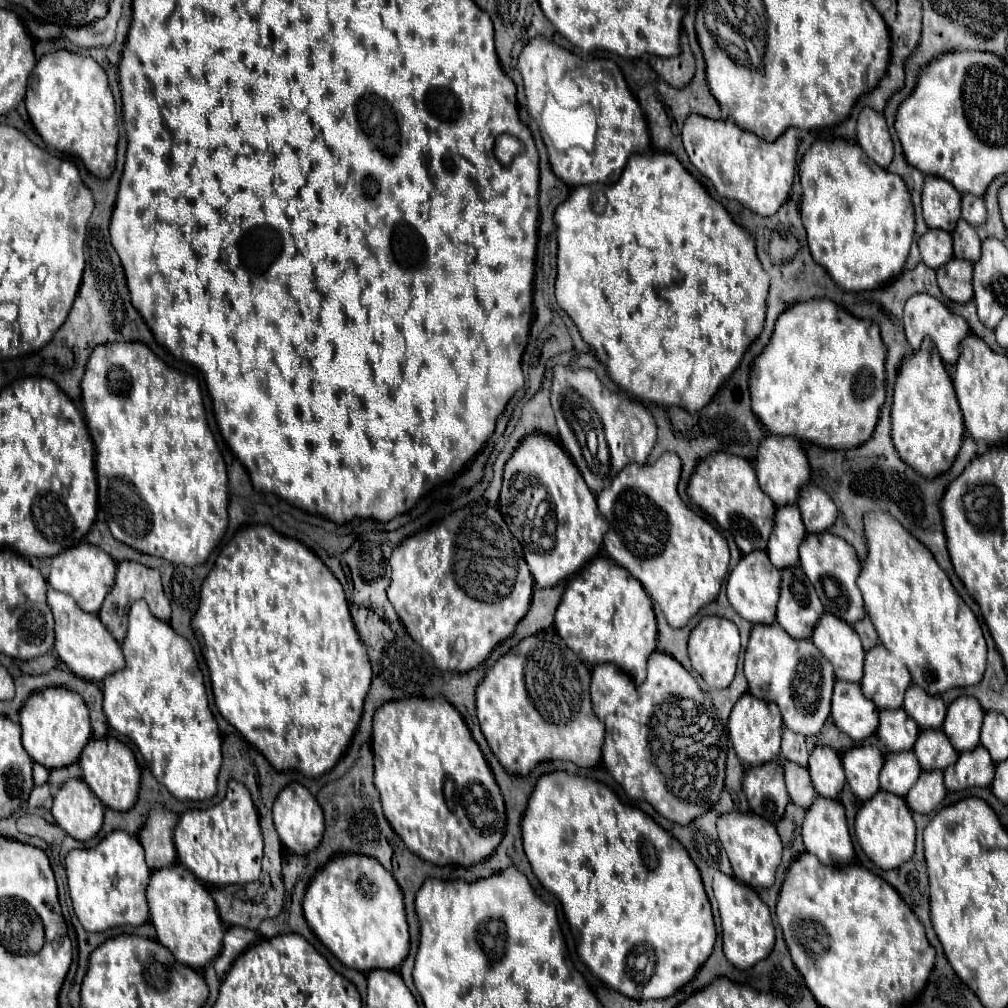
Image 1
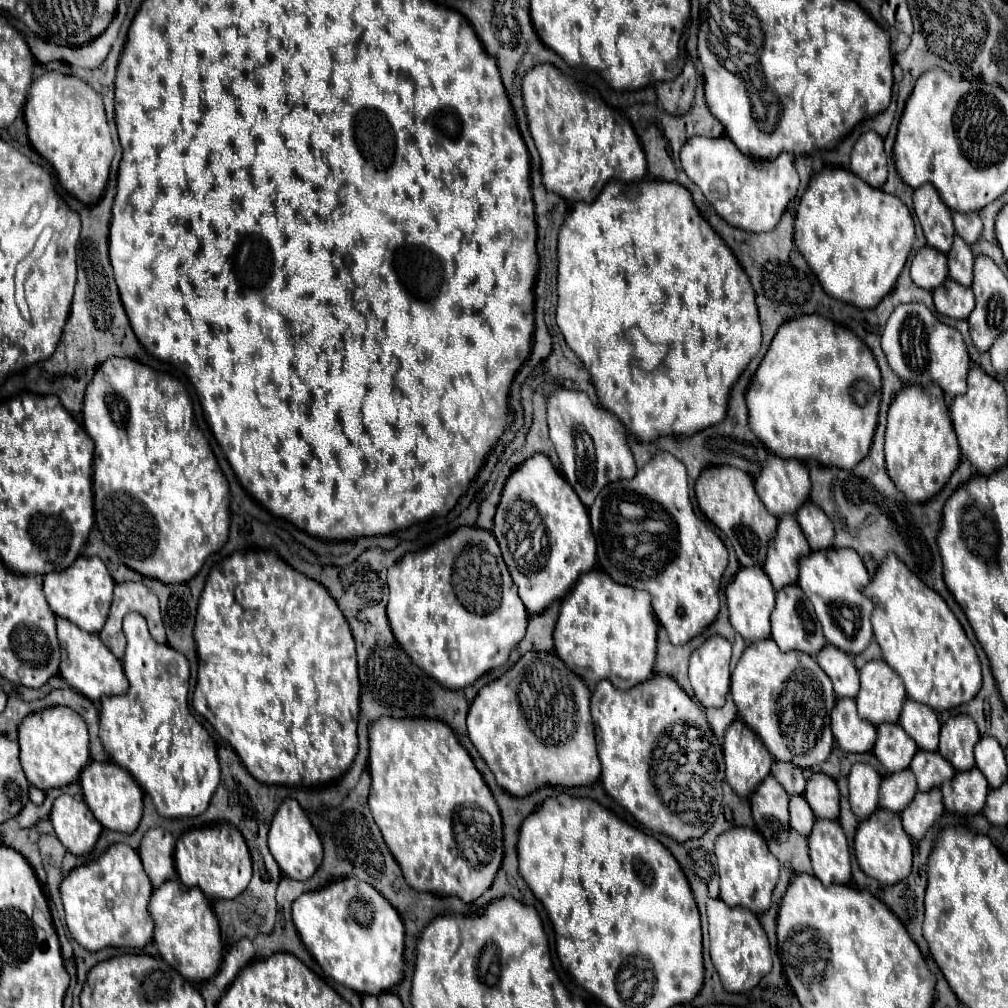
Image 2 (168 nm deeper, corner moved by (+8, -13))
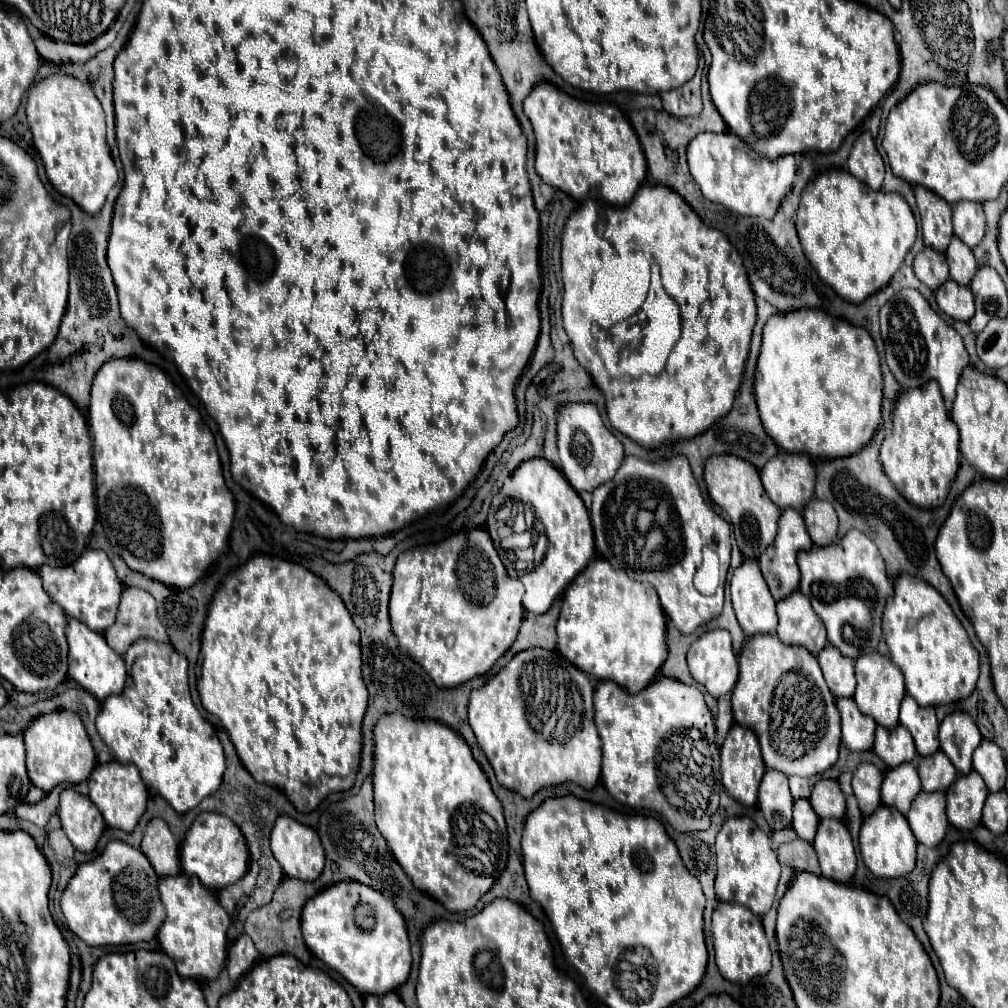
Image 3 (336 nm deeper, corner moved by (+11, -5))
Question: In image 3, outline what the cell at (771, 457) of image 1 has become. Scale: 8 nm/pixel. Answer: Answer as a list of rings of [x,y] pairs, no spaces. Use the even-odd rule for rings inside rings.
[[[778,452],[778,456],[760,470],[760,476],[770,500],[782,510],[804,510],[814,498],[816,470],[806,454]]]

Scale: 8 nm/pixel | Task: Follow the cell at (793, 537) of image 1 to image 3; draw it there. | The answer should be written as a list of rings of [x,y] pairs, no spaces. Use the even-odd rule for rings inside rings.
[[[784,510],[782,516],[780,516],[780,522],[778,522],[776,540],[758,558],[762,576],[764,576],[766,584],[768,584],[768,590],[774,596],[774,600],[782,600],[782,598],[786,598],[786,596],[790,596],[792,592],[798,590],[798,584],[800,584],[800,568],[798,568],[796,556],[798,556],[798,552],[810,550],[812,546],[814,544],[810,540],[810,534],[808,534],[804,522],[802,522],[802,514],[798,510]]]

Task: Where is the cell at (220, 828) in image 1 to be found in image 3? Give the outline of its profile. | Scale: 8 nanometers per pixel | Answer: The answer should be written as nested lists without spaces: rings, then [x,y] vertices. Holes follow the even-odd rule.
[[[218,812],[198,814],[182,844],[182,870],[188,876],[196,876],[204,886],[220,890],[224,886],[238,882],[246,874],[248,864],[250,864],[250,852],[242,830],[224,814]]]

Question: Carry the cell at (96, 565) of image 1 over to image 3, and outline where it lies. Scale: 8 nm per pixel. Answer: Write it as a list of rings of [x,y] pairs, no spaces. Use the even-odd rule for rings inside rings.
[[[86,550],[82,558],[78,558],[74,564],[64,566],[64,568],[42,566],[40,576],[44,582],[44,590],[50,594],[54,602],[62,606],[62,610],[68,616],[84,622],[90,630],[100,632],[100,634],[106,632],[114,624],[124,586],[118,580],[116,570],[104,550]]]

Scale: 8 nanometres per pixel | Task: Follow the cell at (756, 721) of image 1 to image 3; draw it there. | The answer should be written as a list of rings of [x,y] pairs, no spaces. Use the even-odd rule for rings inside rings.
[[[734,724],[734,728],[730,728],[730,734],[722,744],[720,762],[721,784],[726,788],[726,792],[742,806],[754,806],[758,800],[758,786],[762,780],[762,774],[766,772],[756,734],[752,730],[746,730]]]

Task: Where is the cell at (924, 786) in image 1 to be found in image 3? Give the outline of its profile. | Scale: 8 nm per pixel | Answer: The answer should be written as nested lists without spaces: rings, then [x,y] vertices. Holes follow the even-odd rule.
[[[944,792],[918,794],[910,814],[906,814],[916,840],[928,848],[936,848],[948,830]]]

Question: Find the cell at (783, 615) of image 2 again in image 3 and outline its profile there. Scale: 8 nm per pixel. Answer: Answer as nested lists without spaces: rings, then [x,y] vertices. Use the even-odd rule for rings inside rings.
[[[794,592],[776,604],[778,610],[778,638],[782,644],[804,646],[814,656],[826,646],[826,628],[802,592]]]

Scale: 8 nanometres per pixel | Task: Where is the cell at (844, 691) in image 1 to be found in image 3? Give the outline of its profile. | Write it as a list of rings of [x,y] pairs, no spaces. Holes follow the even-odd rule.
[[[852,698],[836,700],[836,706],[842,716],[842,744],[854,752],[866,752],[874,742],[876,722],[862,714],[858,706],[854,706]]]

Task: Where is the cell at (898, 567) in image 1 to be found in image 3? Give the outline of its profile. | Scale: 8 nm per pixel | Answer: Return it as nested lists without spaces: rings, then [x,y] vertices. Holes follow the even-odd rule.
[[[904,574],[894,582],[894,596],[882,618],[884,638],[892,662],[902,670],[906,690],[922,706],[952,704],[974,692],[980,656],[948,602],[930,584]]]

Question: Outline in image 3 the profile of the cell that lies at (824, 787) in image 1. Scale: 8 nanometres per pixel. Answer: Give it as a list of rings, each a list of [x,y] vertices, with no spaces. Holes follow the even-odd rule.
[[[820,780],[812,788],[810,804],[820,818],[842,820],[846,812],[846,798],[836,780]]]

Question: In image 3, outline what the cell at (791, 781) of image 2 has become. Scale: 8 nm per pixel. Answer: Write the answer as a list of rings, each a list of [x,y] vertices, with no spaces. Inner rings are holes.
[[[790,776],[790,790],[792,790],[792,796],[798,800],[798,798],[804,798],[808,800],[810,798],[810,782],[806,778],[800,778],[800,776]]]

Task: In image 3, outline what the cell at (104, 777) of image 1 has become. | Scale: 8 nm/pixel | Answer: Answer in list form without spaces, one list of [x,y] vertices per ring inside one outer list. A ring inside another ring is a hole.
[[[110,762],[106,766],[98,766],[88,780],[88,788],[90,788],[90,800],[98,806],[98,810],[102,812],[102,816],[110,828],[134,832],[140,816],[146,810],[148,788],[132,764]]]

